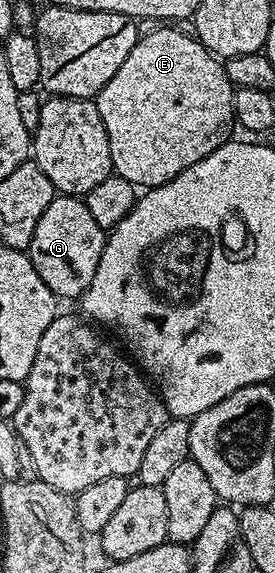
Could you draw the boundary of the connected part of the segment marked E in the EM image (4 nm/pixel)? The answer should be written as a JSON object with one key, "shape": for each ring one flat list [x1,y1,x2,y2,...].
{"shape":[[168,24,161,26,164,26,161,30,152,30,145,38,144,35,137,37,134,48,130,48,130,56,126,56,126,60,122,60,122,68,118,68,118,72,114,72,114,76,110,76,108,83,103,86,94,99,110,140,110,160,113,171,137,188,161,186,174,180,174,176,178,176,178,172,186,172,186,168,190,168,190,164,198,164,198,160,210,156,210,152,223,146,225,142,229,141,231,134,228,133,231,132,232,126,234,130,234,104,232,103,234,87,226,76,224,62,209,52,191,33,183,34,180,30,171,30,168,27,171,25]]}

